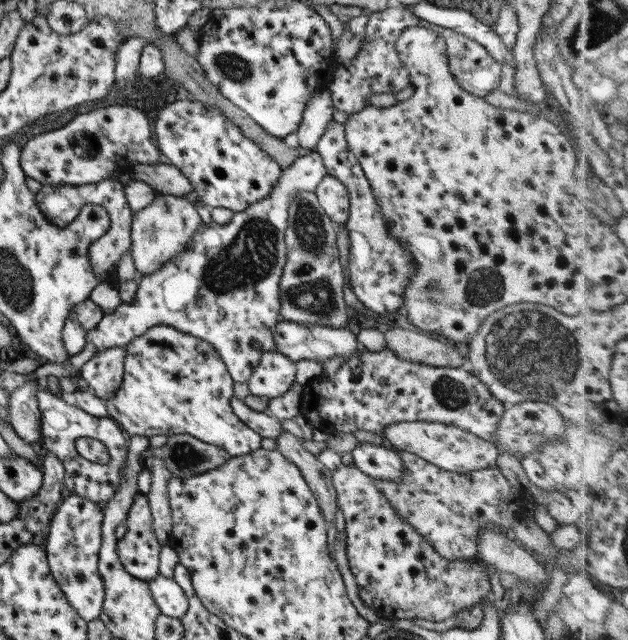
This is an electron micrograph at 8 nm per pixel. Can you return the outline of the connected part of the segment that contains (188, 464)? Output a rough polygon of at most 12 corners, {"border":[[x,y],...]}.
{"border":[[190,434],[171,435],[158,448],[173,477],[221,467],[228,451]]}

